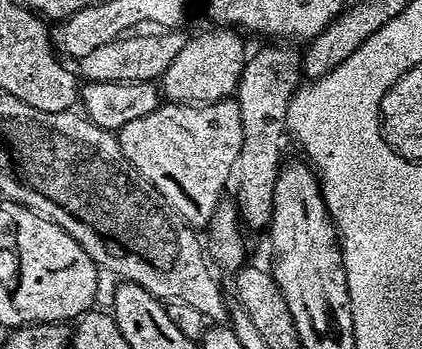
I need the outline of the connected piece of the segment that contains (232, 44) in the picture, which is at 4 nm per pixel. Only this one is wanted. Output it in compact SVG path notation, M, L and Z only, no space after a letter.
M212 26L209 32L200 32L197 36L189 35L185 39L182 50L170 62L168 69L162 77L162 92L169 101L181 104L215 104L218 100L229 99L235 93L236 87L240 85L240 76L244 72L246 63L246 51L244 52L245 37L232 26Z

